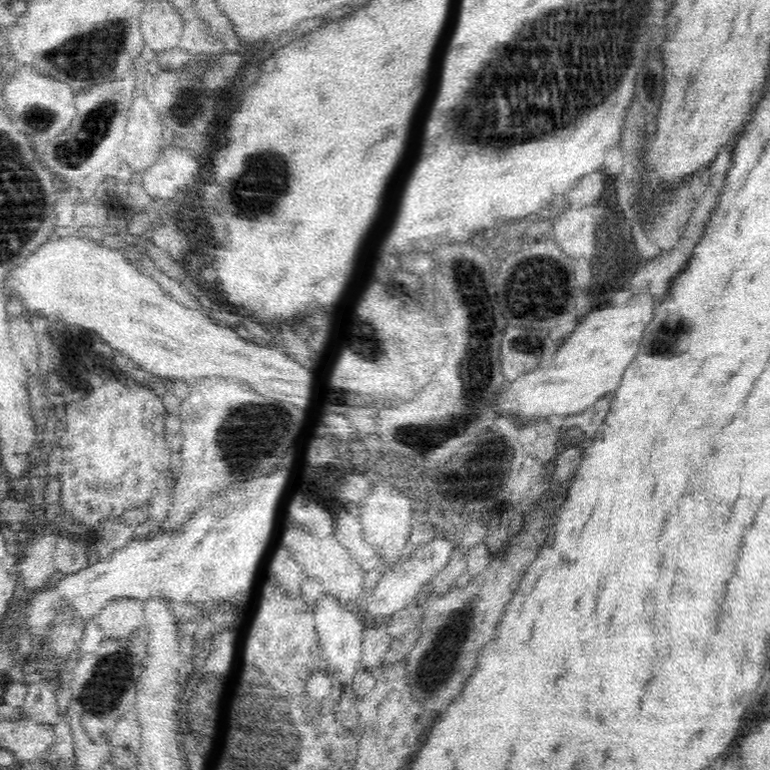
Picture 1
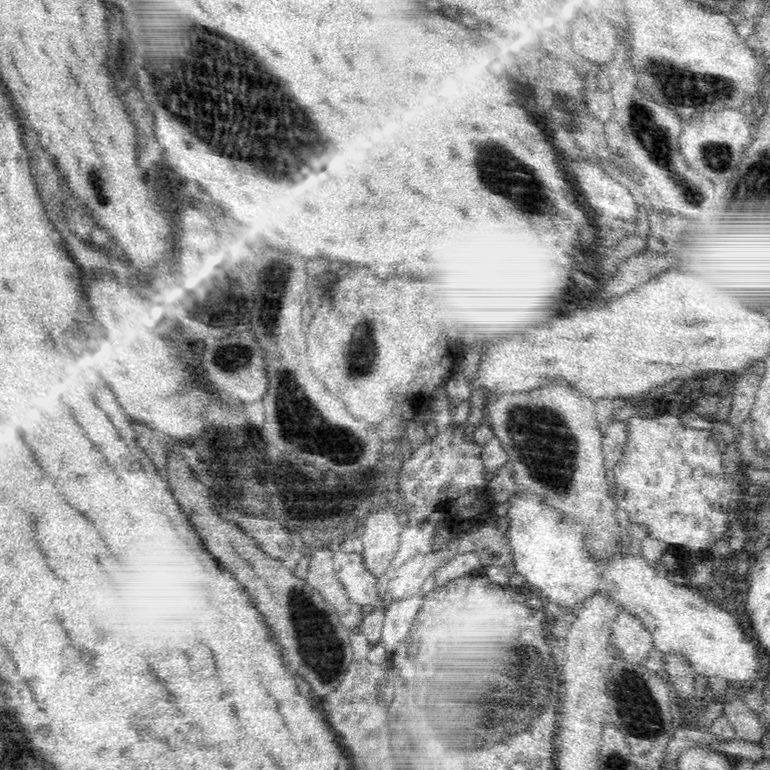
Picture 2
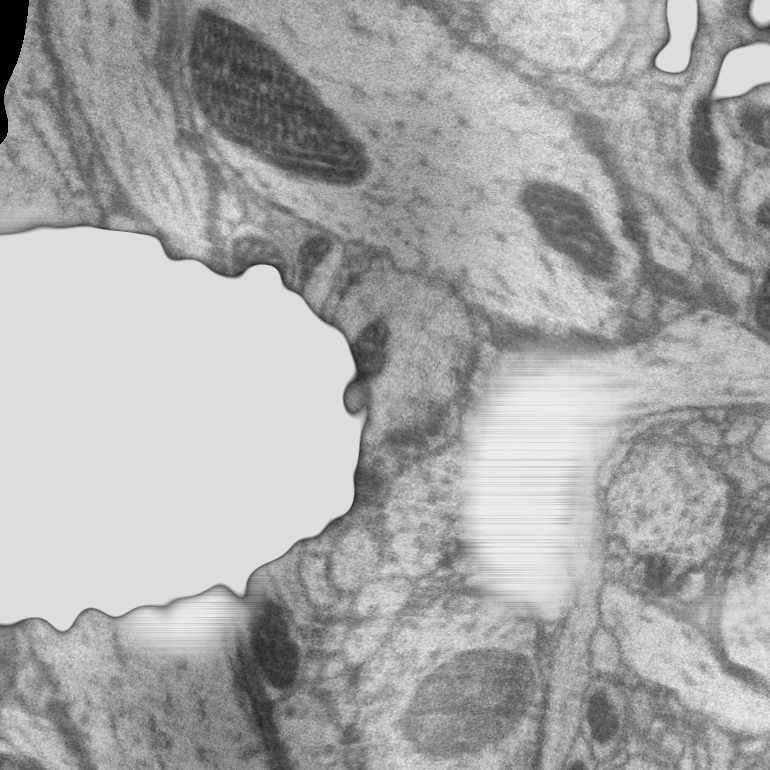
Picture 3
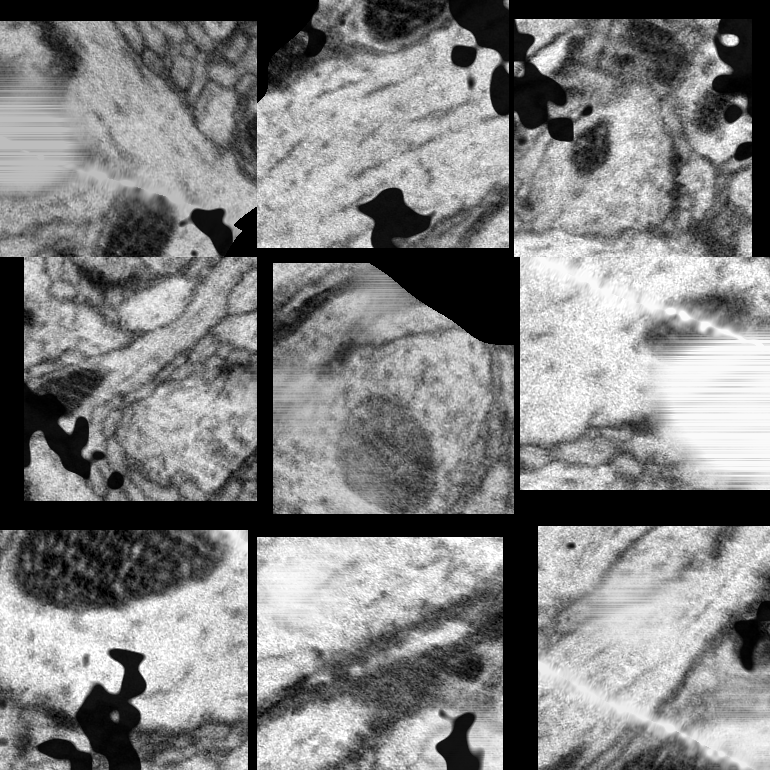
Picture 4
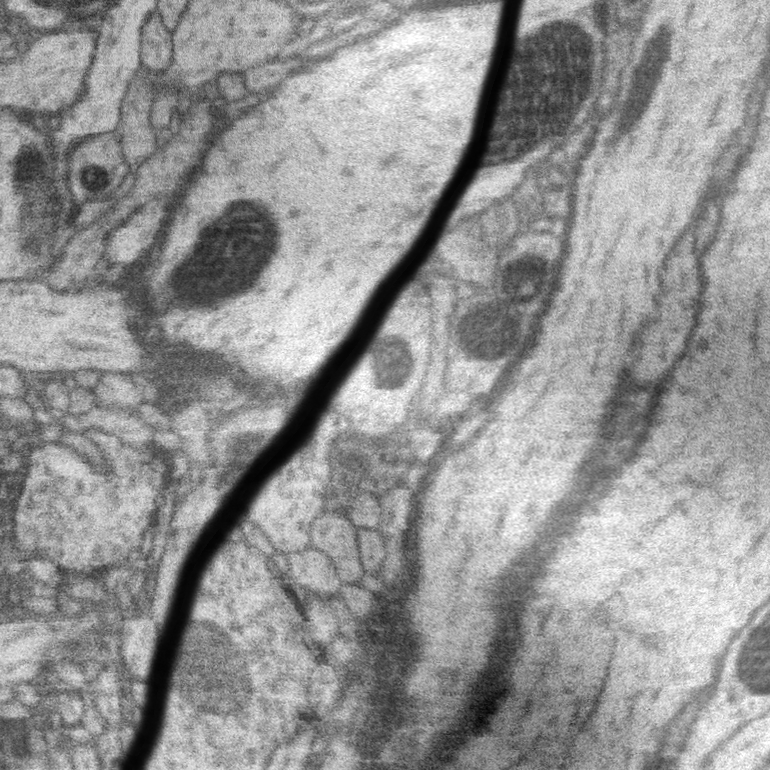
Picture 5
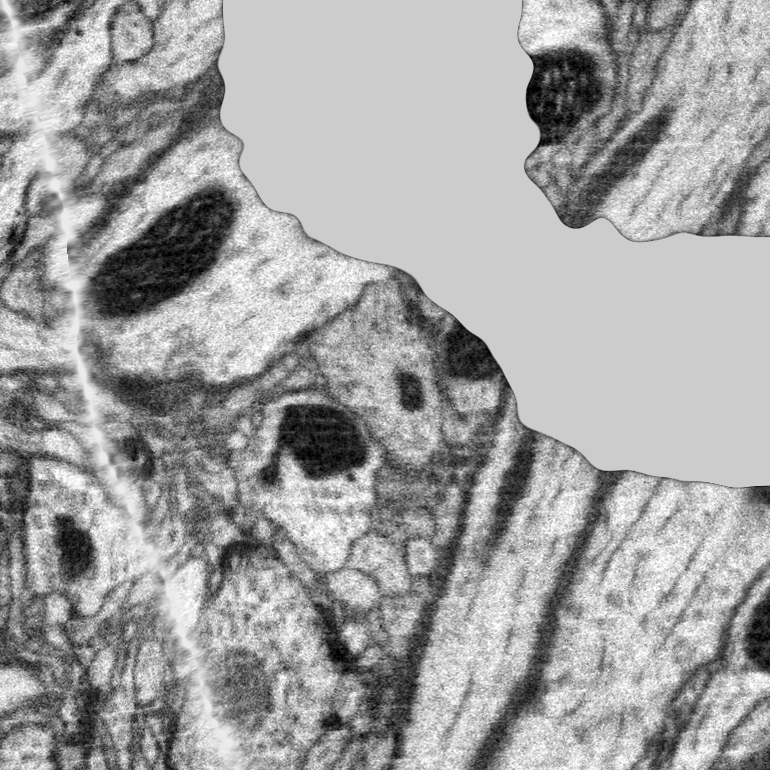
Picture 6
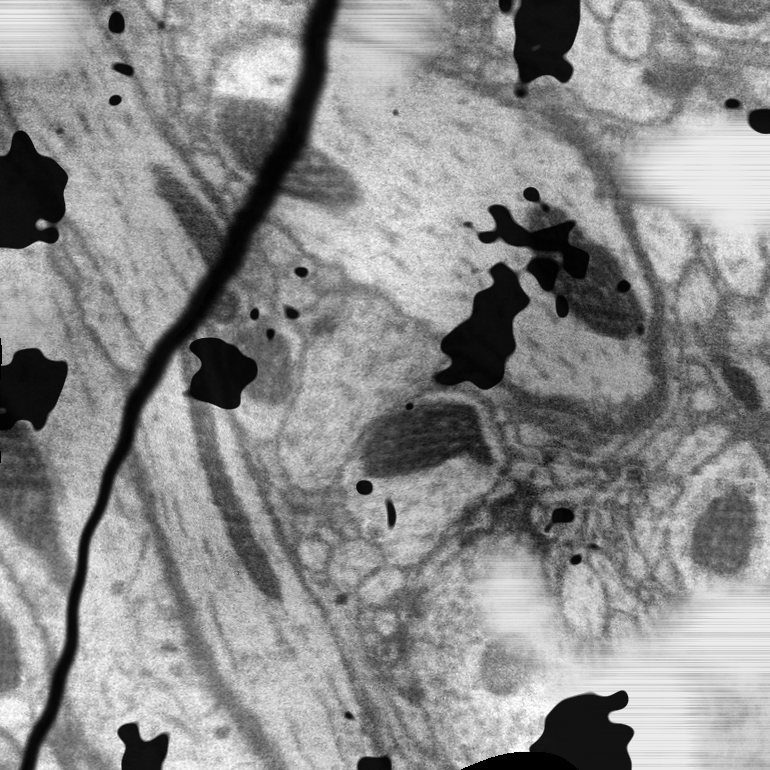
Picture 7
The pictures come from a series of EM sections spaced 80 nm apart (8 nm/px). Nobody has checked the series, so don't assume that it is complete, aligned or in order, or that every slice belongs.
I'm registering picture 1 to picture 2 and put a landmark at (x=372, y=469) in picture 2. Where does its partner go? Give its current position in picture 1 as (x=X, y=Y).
(x=404, y=452)

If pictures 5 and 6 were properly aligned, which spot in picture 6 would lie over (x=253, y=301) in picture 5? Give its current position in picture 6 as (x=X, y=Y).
(x=202, y=280)

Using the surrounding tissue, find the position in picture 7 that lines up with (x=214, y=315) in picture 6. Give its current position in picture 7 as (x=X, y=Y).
(x=540, y=319)

